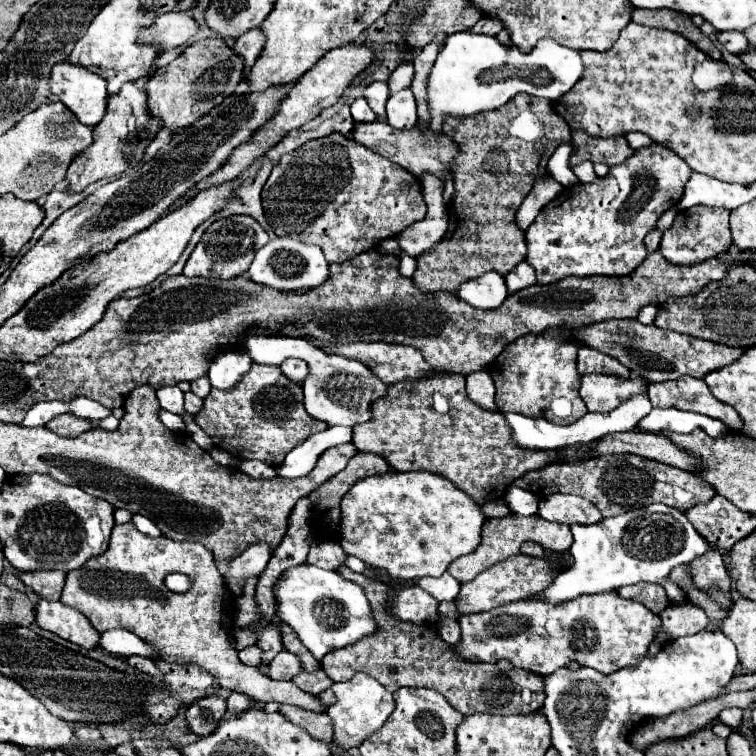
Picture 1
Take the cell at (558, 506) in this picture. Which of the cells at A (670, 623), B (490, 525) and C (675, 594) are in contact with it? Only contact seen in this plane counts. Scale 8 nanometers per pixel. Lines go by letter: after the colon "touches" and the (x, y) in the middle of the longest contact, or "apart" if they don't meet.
A: apart
B: touches (553, 521)
C: touches (586, 524)

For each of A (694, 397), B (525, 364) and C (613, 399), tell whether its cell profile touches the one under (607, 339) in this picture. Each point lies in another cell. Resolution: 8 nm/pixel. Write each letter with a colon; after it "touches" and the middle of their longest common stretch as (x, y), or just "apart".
A: touches (677, 379)
B: touches (574, 337)
C: touches (641, 377)

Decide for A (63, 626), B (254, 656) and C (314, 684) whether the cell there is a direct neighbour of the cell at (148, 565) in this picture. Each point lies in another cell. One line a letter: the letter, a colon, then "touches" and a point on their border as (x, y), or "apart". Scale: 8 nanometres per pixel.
A: touches (81, 613)
B: touches (243, 663)
C: touches (302, 689)

